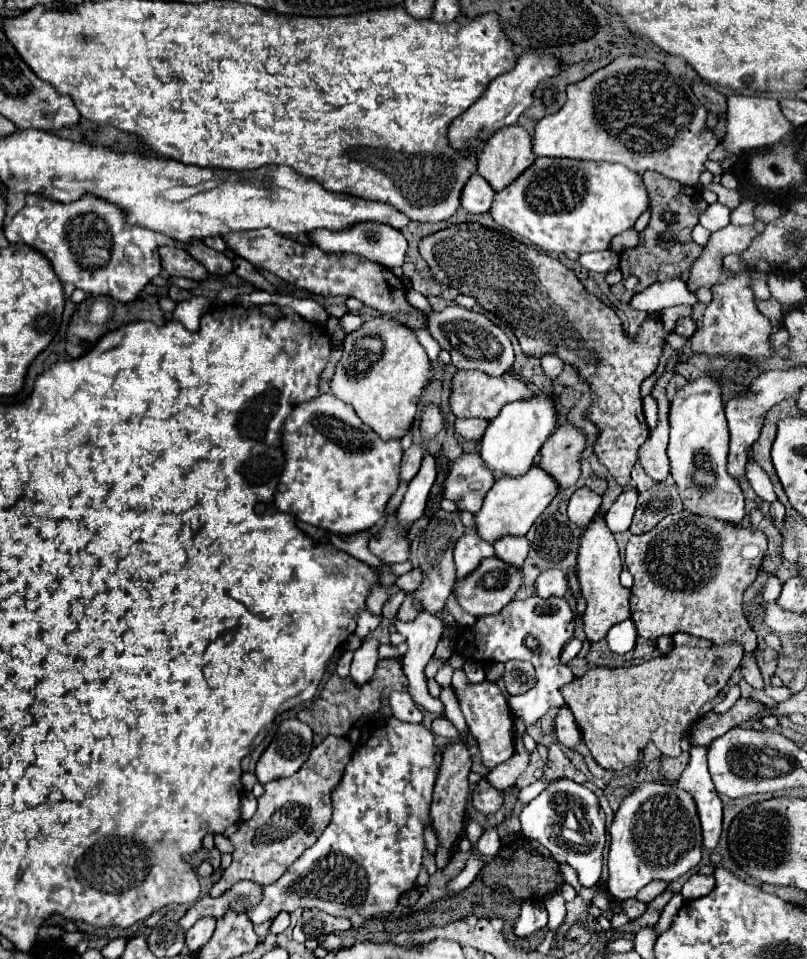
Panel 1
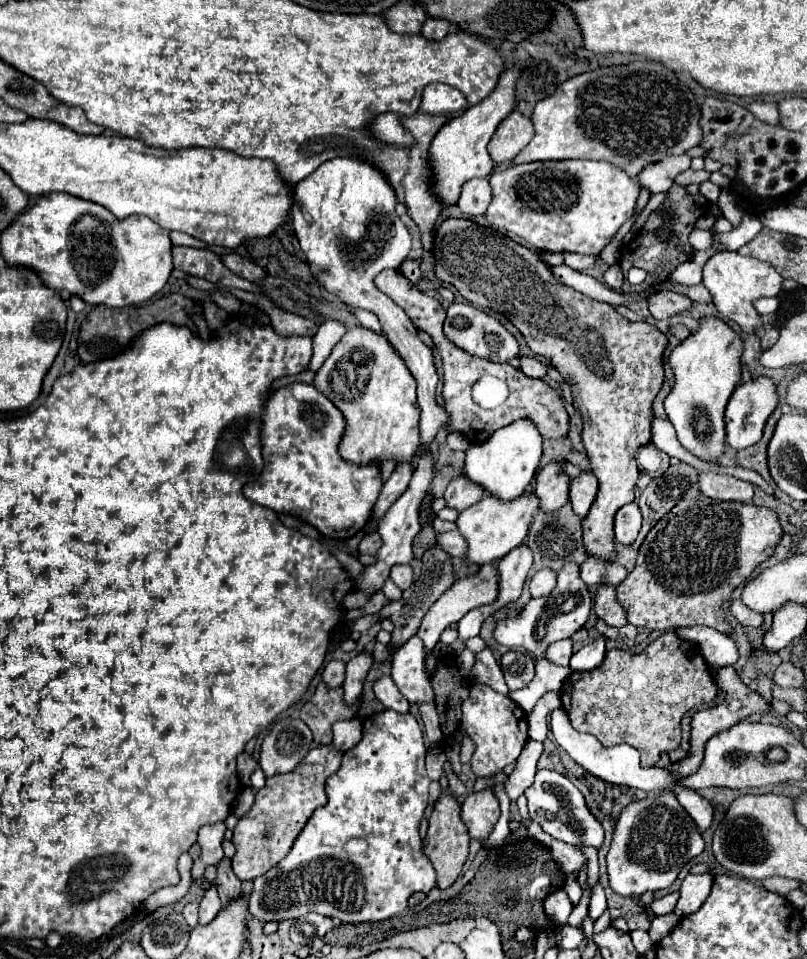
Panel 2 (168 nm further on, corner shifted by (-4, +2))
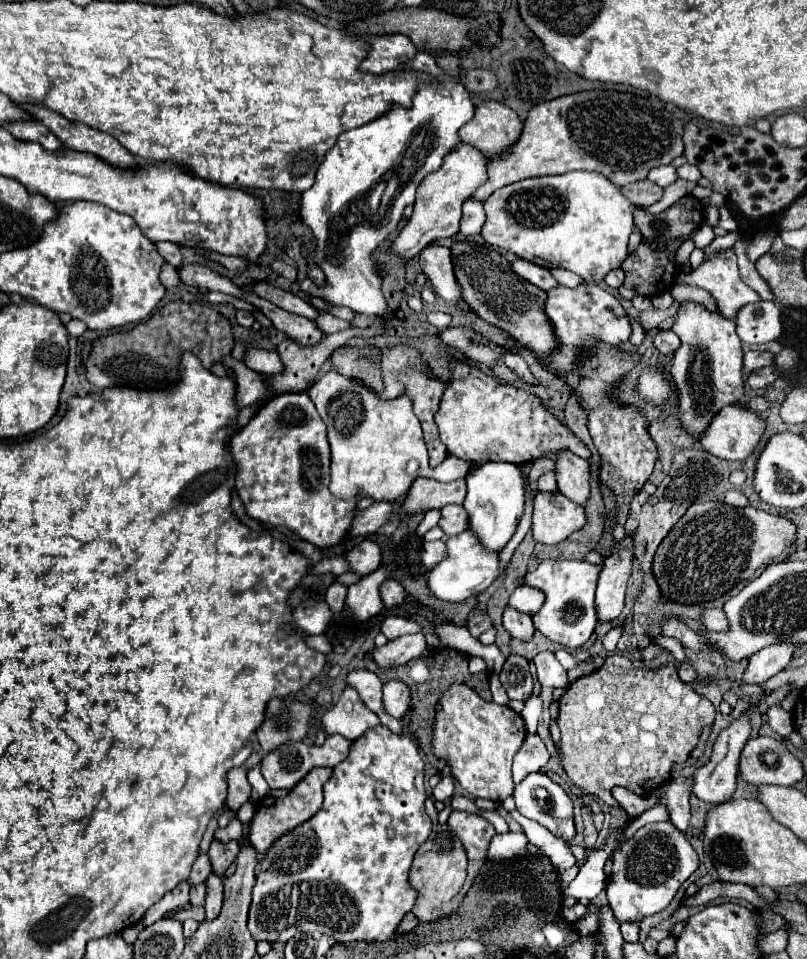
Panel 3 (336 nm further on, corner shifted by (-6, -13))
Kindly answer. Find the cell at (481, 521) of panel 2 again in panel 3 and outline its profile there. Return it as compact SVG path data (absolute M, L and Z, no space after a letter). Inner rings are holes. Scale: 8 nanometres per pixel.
M464 531L446 541L446 559L426 571L426 587L440 601L458 603L468 597L480 595L498 577L498 553L490 553L474 539L472 531Z

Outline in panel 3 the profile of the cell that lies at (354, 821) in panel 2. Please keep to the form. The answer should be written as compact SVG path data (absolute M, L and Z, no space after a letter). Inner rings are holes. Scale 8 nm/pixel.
M378 725L352 741L348 757L332 769L330 777L324 785L322 809L302 827L274 841L258 865L248 917L254 941L288 943L302 931L320 931L338 943L388 941L418 897L408 883L408 871L418 847L432 831L432 821L424 813L424 761L414 741Z

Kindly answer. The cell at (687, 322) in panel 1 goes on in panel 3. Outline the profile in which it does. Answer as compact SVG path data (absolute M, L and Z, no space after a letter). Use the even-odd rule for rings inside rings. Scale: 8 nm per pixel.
M662 329L662 331L658 331L656 335L654 335L654 347L662 353L662 355L672 355L676 349L678 349L678 345L680 345L680 339L678 339L678 335L674 333L674 331L670 331L670 329Z

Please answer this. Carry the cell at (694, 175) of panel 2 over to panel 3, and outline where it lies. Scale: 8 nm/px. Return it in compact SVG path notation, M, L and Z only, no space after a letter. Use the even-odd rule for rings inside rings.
M642 179L638 183L630 183L626 187L620 187L620 191L634 205L652 205L662 197L662 187L658 187L656 183L652 183L648 179Z

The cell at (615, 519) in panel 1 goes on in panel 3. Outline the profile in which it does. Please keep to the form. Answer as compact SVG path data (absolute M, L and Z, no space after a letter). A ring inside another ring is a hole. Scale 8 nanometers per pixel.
M620 549L620 553L604 559L596 587L596 615L600 621L612 621L622 613L632 559L634 555L630 549Z

